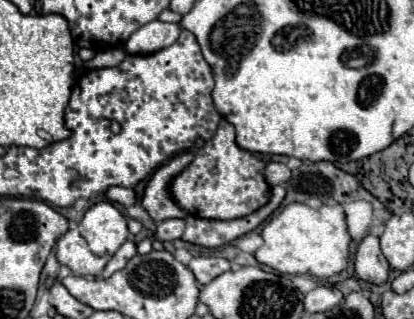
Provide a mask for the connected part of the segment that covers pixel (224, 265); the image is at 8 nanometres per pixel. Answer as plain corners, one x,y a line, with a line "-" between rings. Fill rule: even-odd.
198,256
198,258
190,260
188,268
196,276
198,284
208,284
216,276
230,270
230,262
224,258
214,258
214,256

